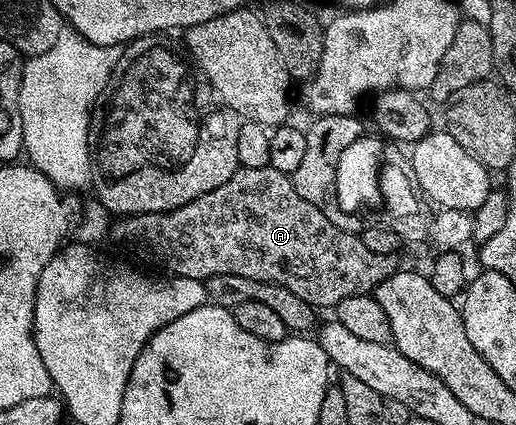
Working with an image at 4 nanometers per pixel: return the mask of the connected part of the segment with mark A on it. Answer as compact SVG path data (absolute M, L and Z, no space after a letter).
M239 166L230 181L218 185L218 189L210 189L210 193L202 193L202 197L178 209L117 218L111 224L110 239L125 243L138 258L161 267L164 270L161 272L169 276L181 275L207 281L215 275L237 275L263 283L277 283L302 297L302 301L314 309L334 309L346 301L346 297L375 292L376 286L396 272L398 259L396 255L370 253L360 242L349 241L342 237L341 232L329 229L331 227L330 217L326 217L322 209L314 209L310 201L302 201L302 197L298 197L291 175L283 175L269 166L262 169Z

